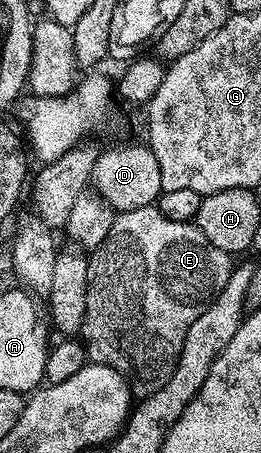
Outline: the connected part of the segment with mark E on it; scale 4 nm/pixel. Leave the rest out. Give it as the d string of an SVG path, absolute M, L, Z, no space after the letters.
M147 205L119 214L106 239L91 250L88 263L82 328L87 360L118 370L128 365L133 394L140 399L148 397L174 375L186 331L190 331L190 323L202 315L216 293L226 287L226 279L230 279L234 268L233 254L214 247L192 221L166 219L159 207Z

